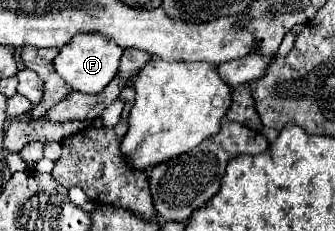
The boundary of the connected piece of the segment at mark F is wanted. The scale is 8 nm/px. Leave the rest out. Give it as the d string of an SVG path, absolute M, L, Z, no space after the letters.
M81 33L81 35L75 35L65 47L61 47L55 59L55 71L67 81L67 85L73 91L95 95L95 93L101 93L105 85L117 75L121 55L123 55L123 49L115 41L109 41L105 35Z

